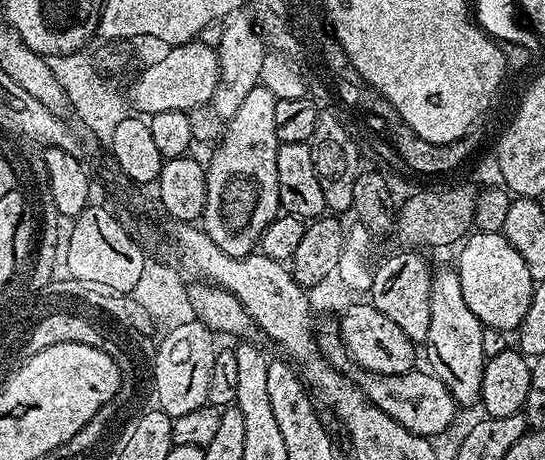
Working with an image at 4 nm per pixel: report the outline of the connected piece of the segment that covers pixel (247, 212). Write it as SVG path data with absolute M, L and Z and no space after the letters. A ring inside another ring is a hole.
M263 86L249 89L241 109L226 124L211 160L206 160L207 200L201 229L229 257L239 259L256 250L263 231L281 213L277 185L277 124L273 122L275 95Z

